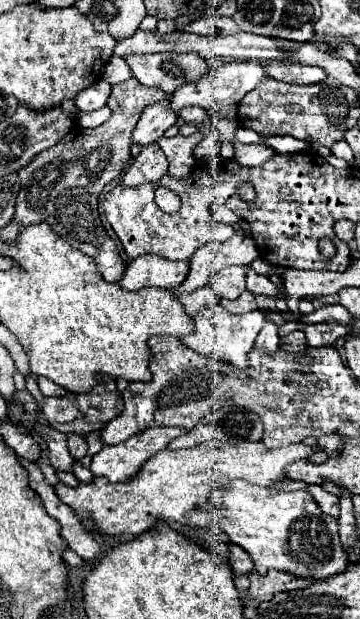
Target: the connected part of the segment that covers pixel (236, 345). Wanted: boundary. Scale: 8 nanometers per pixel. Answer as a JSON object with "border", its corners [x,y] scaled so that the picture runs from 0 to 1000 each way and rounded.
{"border":[[[608,489],[569,496],[547,512],[536,512],[542,519],[542,538],[508,544],[508,554],[536,564],[553,574],[586,574],[597,580],[614,580],[636,590],[647,590],[664,599],[686,599],[692,593],[692,570],[708,557],[708,544],[719,541],[719,535],[731,532],[736,522],[775,522],[781,509],[769,502],[731,502],[731,499],[708,499],[692,506],[636,506],[631,499],[619,499]]]}

